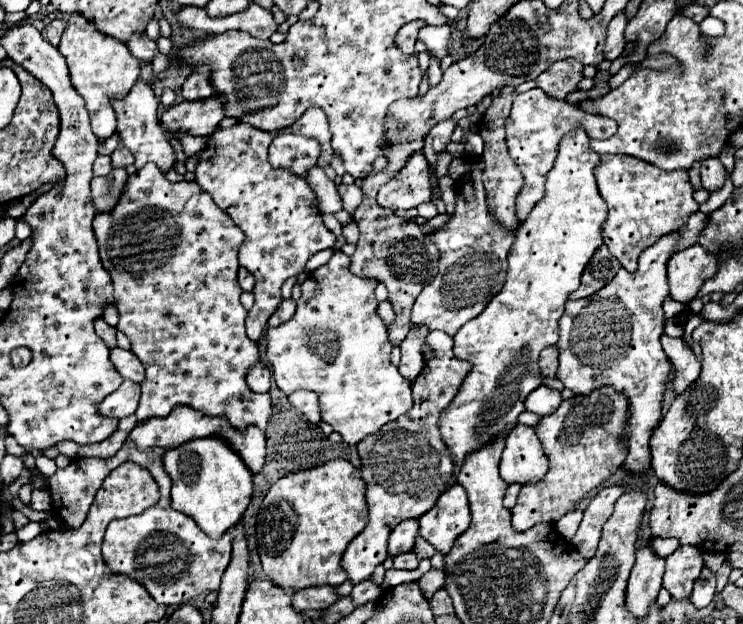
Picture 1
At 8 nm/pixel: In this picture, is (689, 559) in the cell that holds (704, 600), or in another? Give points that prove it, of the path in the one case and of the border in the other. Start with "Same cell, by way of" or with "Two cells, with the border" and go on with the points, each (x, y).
Two cells, with the border (690, 597), (693, 592), (693, 585), (695, 584), (695, 581), (699, 579), (700, 572), (702, 571), (702, 568), (705, 566)

